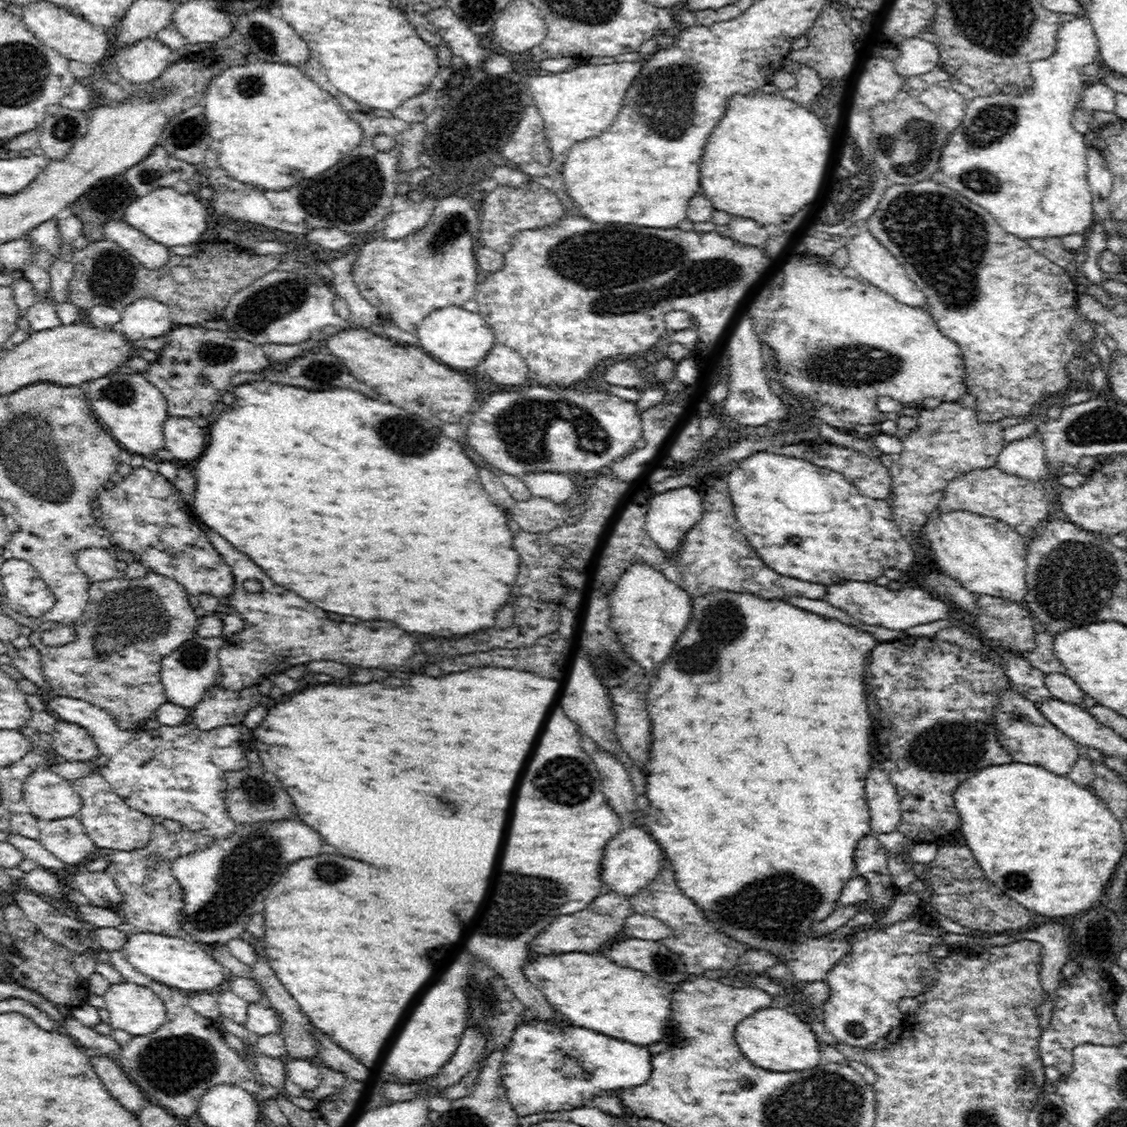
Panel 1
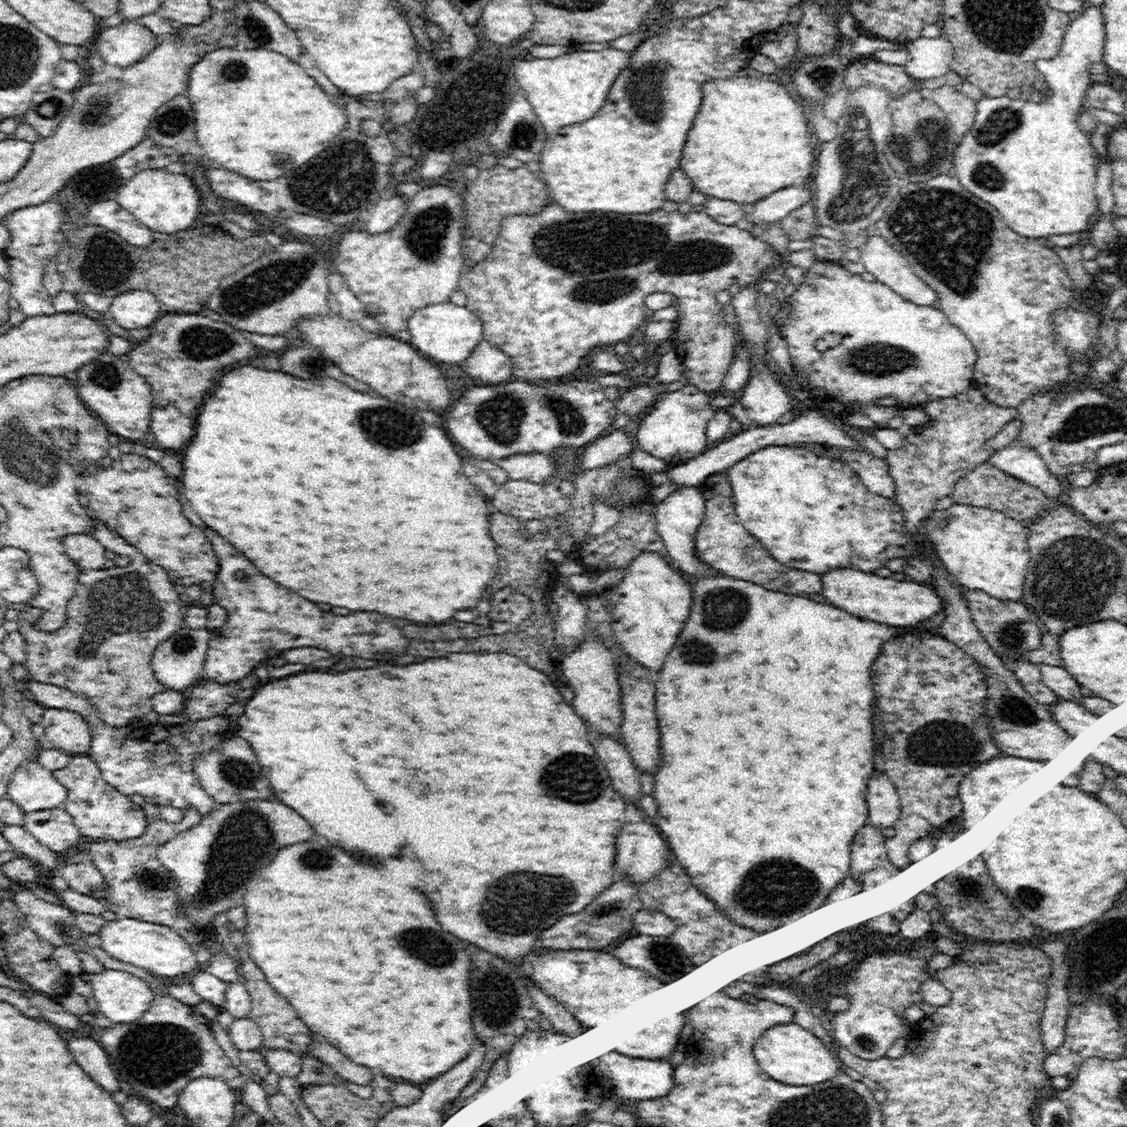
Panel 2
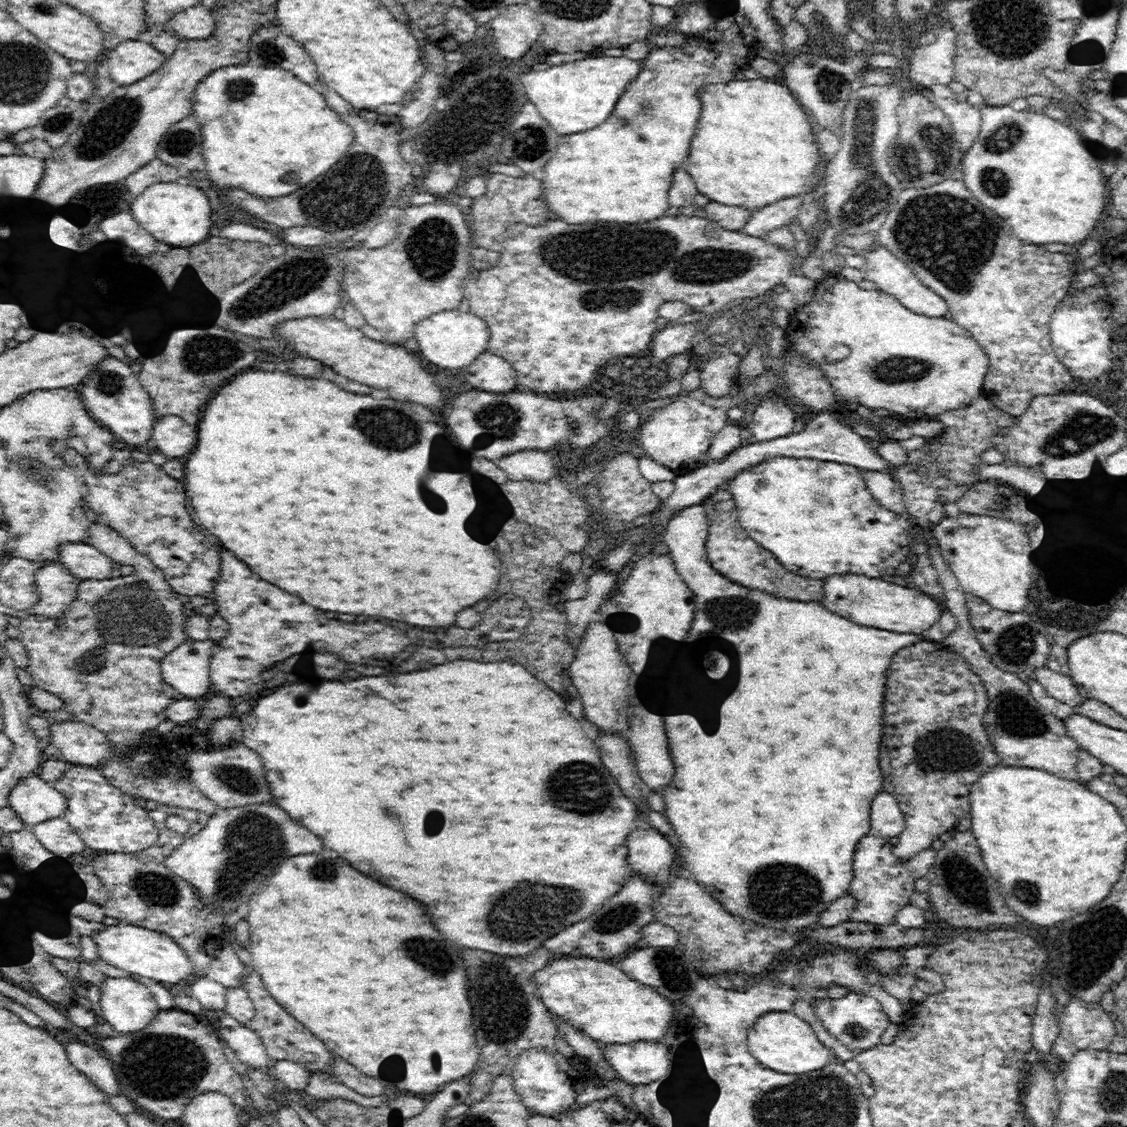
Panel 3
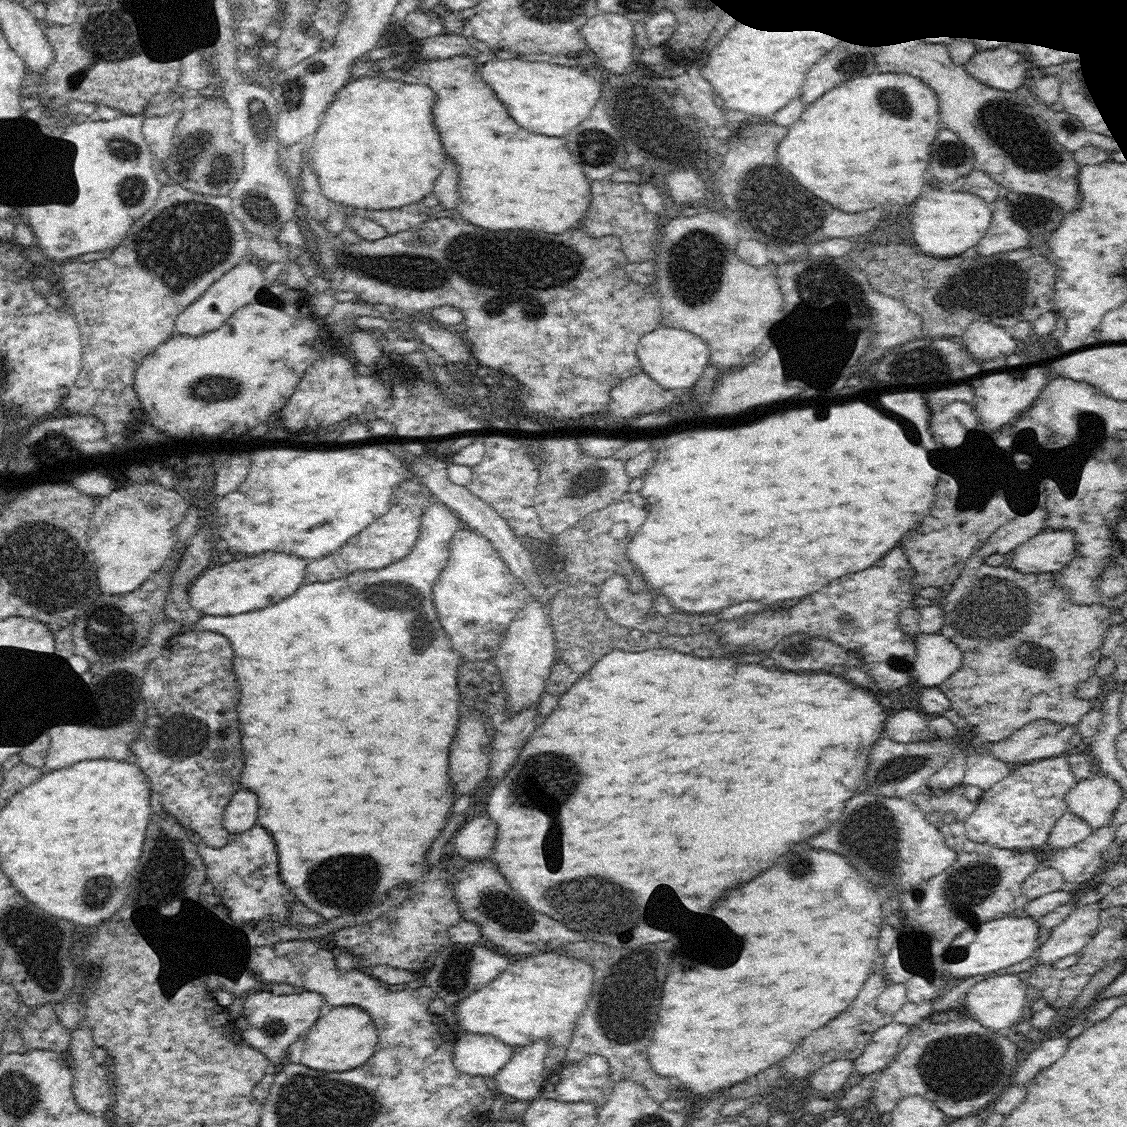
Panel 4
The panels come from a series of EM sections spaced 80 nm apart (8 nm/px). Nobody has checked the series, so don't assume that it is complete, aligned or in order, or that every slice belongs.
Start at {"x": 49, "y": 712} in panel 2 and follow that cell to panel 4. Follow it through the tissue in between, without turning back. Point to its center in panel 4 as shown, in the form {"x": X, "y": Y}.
{"x": 1038, "y": 740}

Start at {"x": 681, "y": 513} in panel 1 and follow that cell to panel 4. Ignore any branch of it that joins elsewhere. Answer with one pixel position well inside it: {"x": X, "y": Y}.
{"x": 348, "y": 694}

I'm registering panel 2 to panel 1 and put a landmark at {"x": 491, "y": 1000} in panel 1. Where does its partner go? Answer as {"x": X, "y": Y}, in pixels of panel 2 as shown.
{"x": 502, "y": 999}

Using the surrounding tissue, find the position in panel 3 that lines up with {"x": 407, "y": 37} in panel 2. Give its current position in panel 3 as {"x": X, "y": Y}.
{"x": 415, "y": 50}

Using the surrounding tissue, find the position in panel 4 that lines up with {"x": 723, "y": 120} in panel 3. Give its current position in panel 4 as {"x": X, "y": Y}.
{"x": 403, "y": 123}

